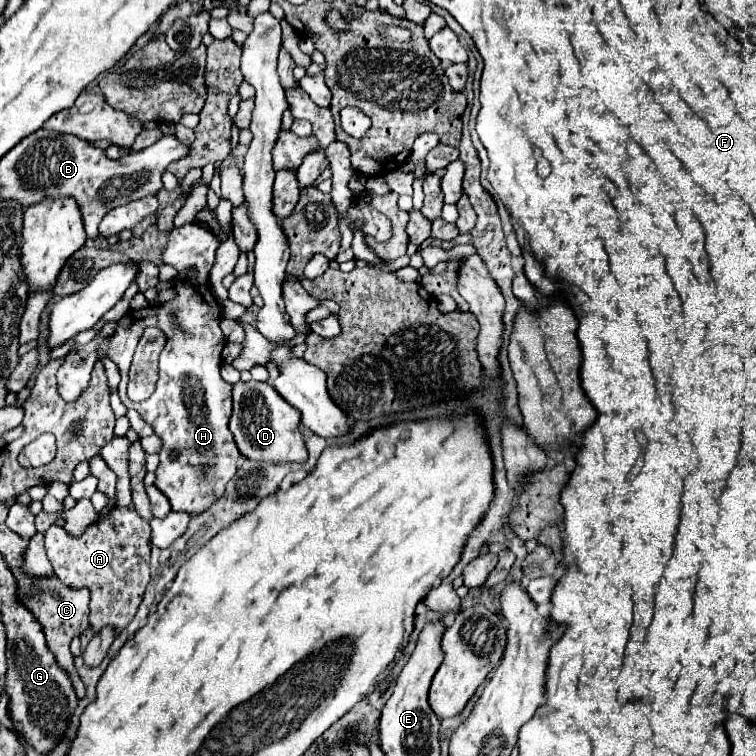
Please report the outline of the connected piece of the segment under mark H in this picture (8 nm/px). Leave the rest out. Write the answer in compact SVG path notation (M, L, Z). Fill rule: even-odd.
M199 224L173 228L169 244L163 252L163 262L179 270L179 276L173 282L177 296L171 302L159 306L129 310L119 320L107 350L107 356L115 360L121 370L119 396L123 404L127 408L135 408L163 440L155 486L169 498L175 512L187 512L191 516L199 516L223 496L227 482L237 472L237 458L241 456L227 428L231 416L231 384L225 382L219 374L221 350L227 340L219 328L219 302L207 286L217 246L219 240ZM189 266L197 268L197 276L185 274ZM147 326L161 328L167 336L167 344L159 358L159 382L151 398L145 402L131 402L127 398L127 372ZM171 452L177 452L177 460L171 458Z

